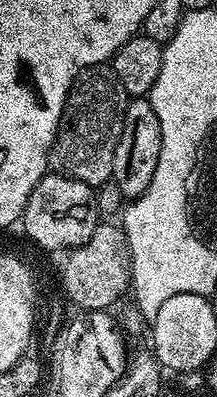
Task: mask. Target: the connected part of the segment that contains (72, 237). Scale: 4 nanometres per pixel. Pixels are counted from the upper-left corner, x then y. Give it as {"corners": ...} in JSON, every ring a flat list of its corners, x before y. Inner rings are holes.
{"corners":[[52,171,39,179,27,199,23,214,26,235,41,249,77,249,91,239,98,224,94,186]]}

